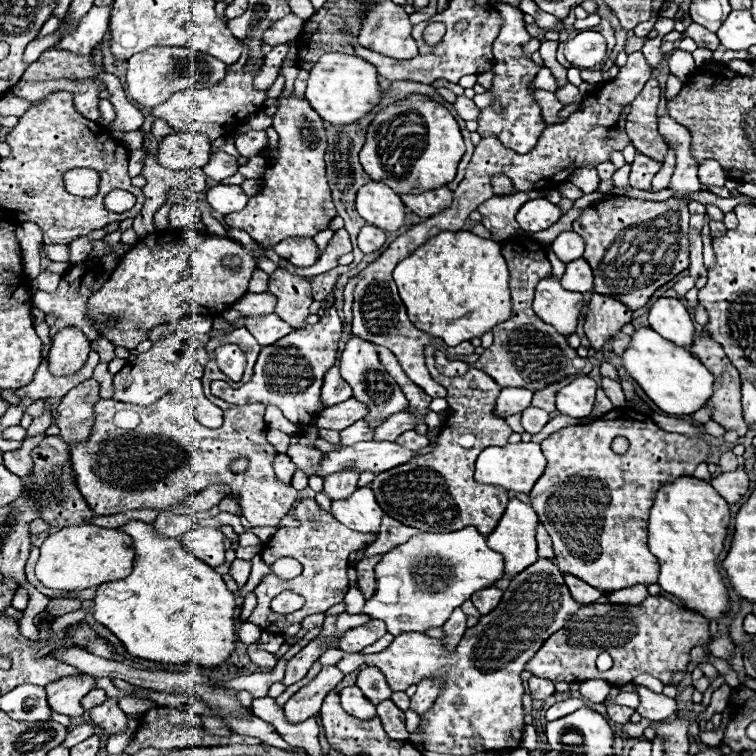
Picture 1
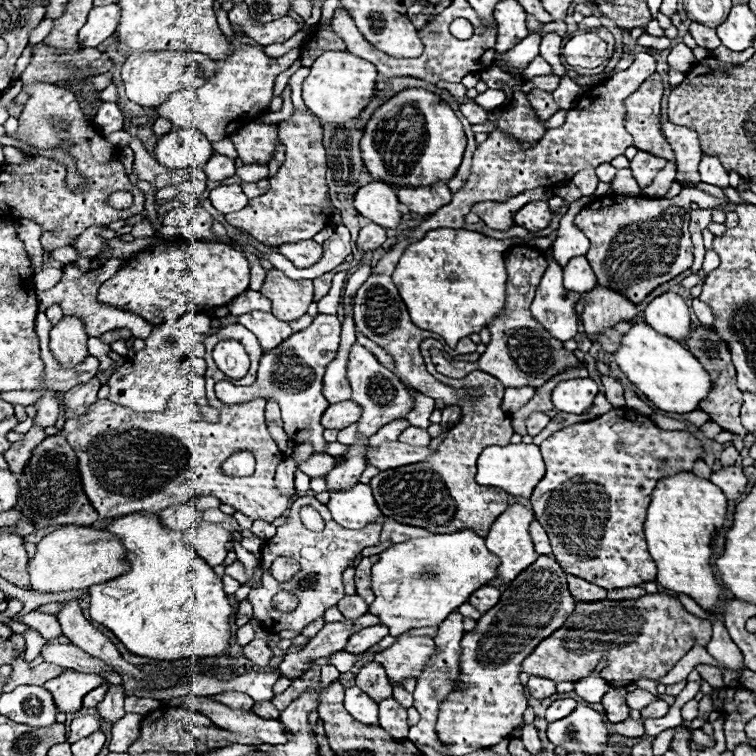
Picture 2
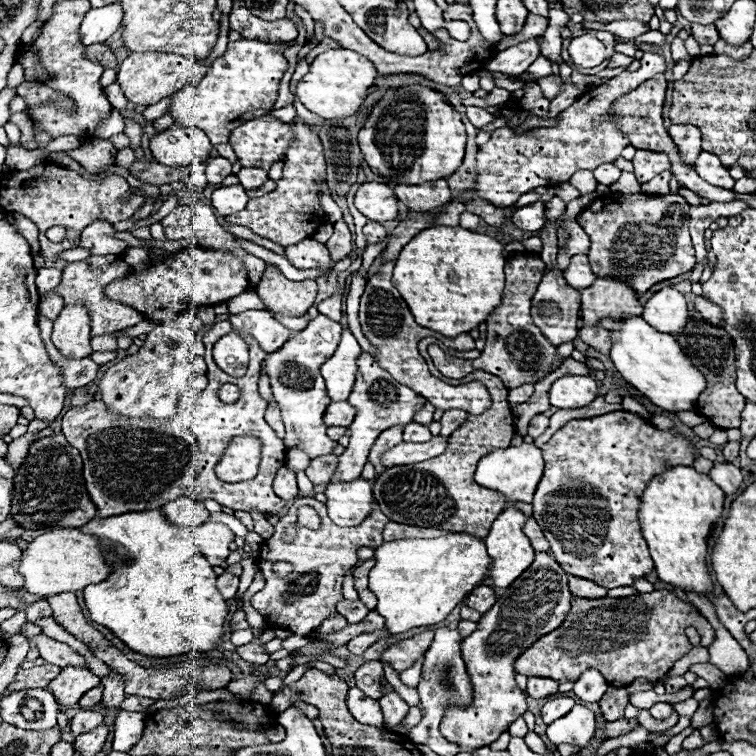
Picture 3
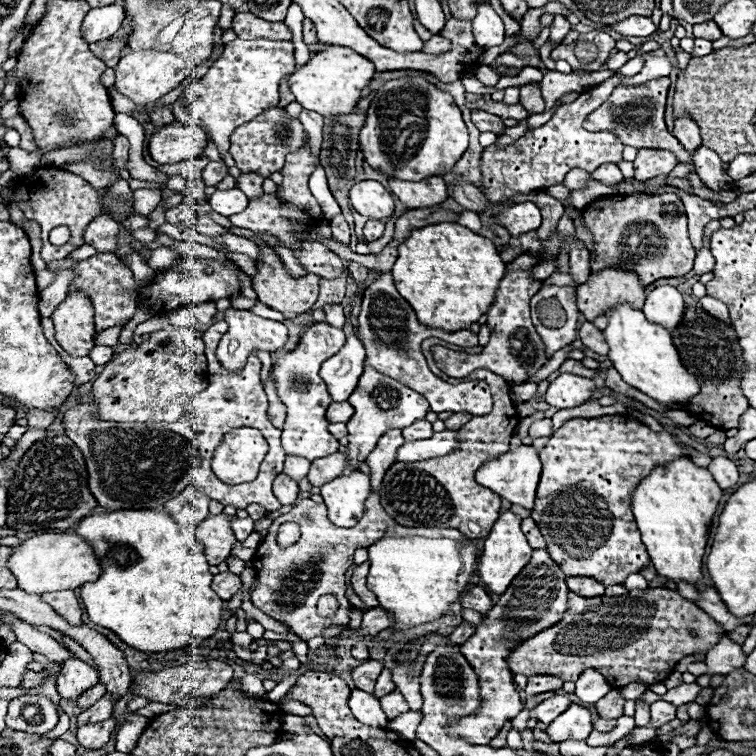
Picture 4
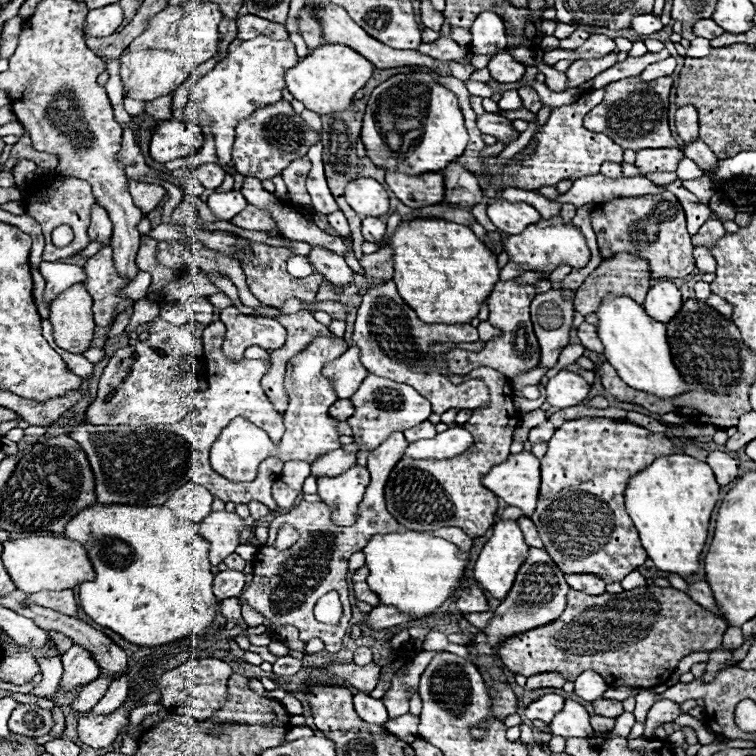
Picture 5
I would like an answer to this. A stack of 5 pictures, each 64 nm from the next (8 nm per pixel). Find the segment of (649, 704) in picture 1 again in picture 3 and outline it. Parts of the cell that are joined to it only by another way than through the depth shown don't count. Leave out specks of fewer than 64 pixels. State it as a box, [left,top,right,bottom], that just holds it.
[650,702,674,720]

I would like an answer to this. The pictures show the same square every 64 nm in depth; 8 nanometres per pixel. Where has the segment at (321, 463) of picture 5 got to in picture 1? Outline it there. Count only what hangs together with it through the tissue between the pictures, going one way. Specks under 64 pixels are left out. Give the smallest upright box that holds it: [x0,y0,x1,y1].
[288,436,322,470]

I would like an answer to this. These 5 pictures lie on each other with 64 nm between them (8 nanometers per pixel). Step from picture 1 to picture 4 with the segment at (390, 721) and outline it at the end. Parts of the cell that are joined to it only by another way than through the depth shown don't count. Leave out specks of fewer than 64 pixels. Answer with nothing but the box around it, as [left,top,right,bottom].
[380,688,410,720]

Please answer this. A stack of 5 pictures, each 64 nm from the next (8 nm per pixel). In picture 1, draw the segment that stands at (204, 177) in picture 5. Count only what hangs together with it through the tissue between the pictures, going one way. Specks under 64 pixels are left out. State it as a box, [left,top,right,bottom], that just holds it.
[204,152,238,182]

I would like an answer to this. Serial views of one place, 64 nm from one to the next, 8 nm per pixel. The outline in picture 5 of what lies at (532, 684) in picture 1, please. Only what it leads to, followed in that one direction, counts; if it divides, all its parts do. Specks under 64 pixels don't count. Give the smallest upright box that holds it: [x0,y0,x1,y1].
[526,672,566,690]

